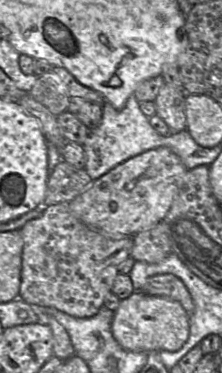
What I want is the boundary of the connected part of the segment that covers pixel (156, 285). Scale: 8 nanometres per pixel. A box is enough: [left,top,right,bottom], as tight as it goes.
[141,273,195,322]

